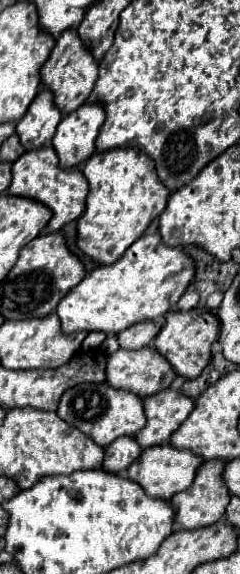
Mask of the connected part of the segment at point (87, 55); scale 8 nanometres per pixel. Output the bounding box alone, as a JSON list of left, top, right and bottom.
[41,28,97,114]

